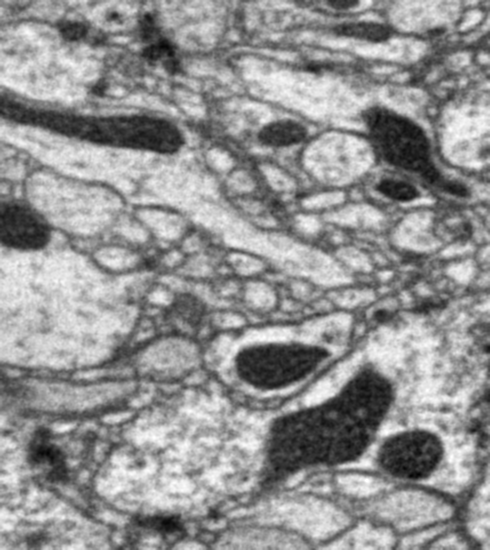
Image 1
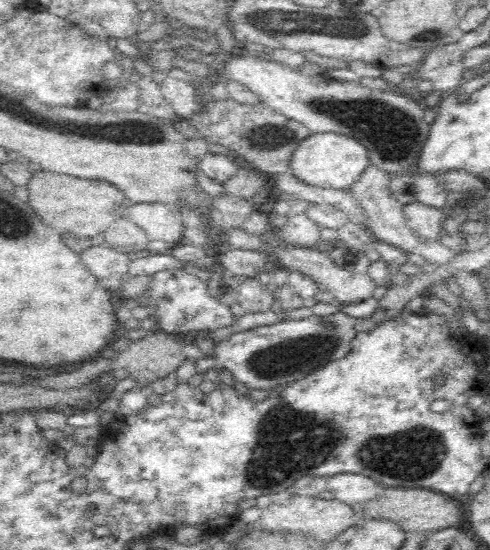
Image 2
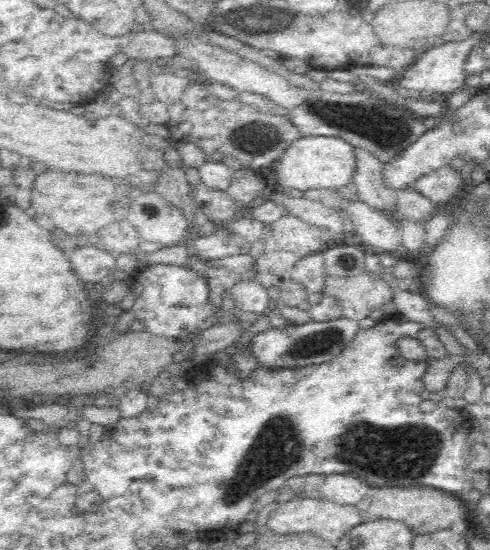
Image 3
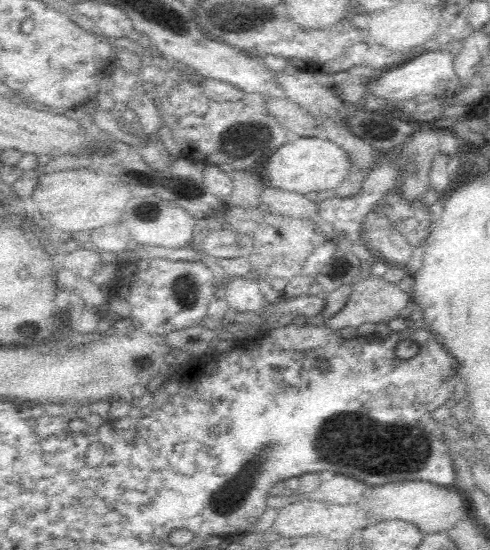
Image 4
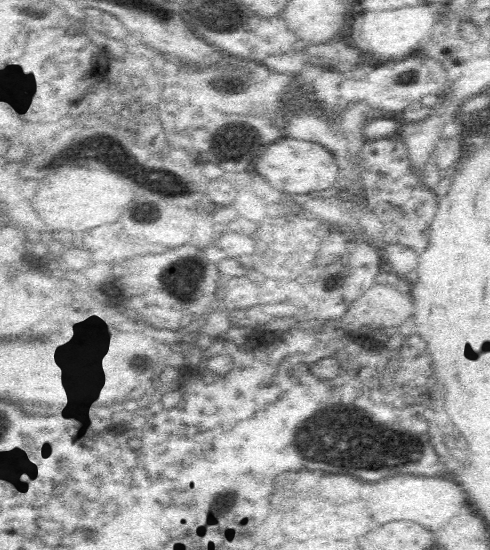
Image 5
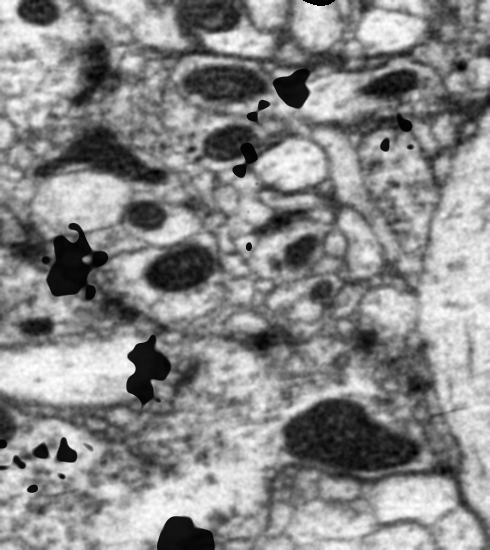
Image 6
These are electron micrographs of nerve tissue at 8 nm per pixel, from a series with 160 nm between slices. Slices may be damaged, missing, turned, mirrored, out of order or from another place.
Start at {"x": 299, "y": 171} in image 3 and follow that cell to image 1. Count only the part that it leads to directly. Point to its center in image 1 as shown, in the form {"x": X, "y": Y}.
{"x": 336, "y": 160}

